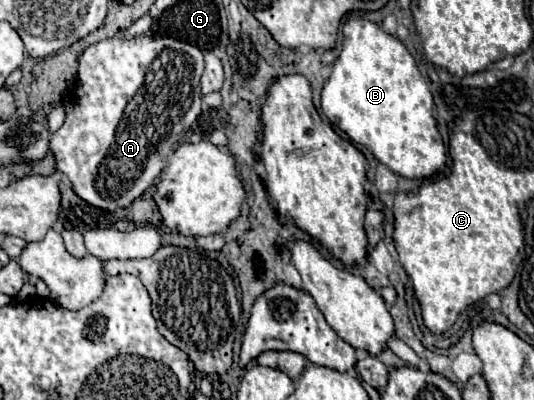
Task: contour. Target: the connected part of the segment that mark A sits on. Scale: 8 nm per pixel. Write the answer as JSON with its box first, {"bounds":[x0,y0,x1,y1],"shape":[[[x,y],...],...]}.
{"bounds":[49,30,203,212],"shape":[[[155,30],[135,38],[107,38],[91,44],[81,54],[77,86],[63,100],[65,122],[49,140],[55,160],[59,160],[57,168],[69,176],[77,196],[93,206],[115,212],[121,206],[129,206],[153,186],[165,168],[169,152],[201,114],[199,80],[203,66],[203,50],[199,46],[175,36],[161,36]]]}

